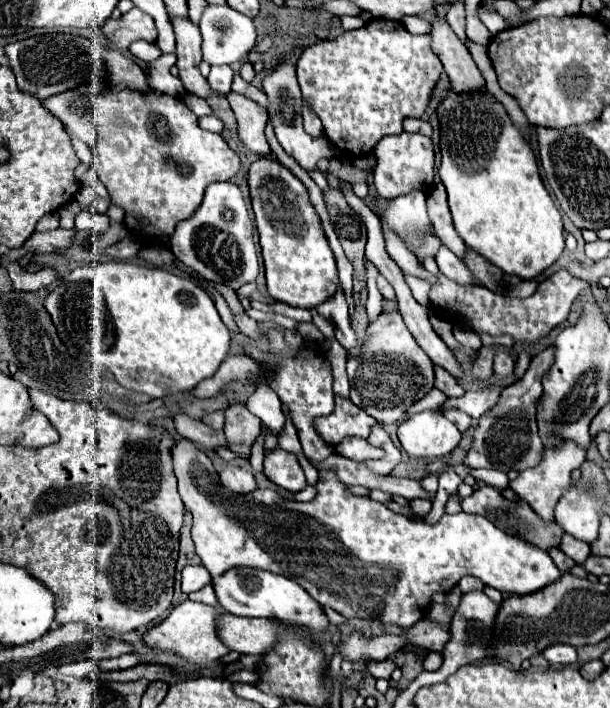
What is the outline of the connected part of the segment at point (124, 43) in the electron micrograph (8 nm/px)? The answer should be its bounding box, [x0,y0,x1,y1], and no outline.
[98,7,158,51]

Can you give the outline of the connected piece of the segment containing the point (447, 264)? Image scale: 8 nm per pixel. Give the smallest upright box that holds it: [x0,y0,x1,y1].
[436,247,480,285]

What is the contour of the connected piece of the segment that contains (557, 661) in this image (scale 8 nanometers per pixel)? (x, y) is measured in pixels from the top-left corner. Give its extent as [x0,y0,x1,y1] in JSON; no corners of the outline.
[542,643,578,665]

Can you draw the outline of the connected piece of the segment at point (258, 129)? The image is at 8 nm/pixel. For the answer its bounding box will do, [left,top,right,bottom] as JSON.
[228,91,270,155]

